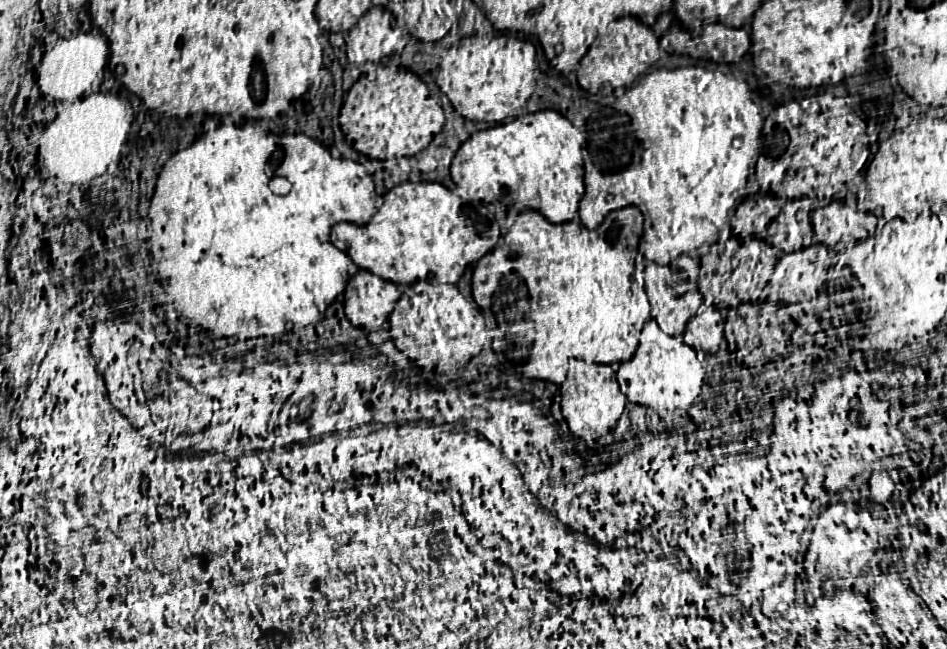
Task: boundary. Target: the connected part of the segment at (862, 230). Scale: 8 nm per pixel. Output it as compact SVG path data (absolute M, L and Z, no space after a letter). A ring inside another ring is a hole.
M835 199L813 213L813 231L817 241L833 251L851 239L871 235L875 225L877 217L873 213L859 211L851 199Z

